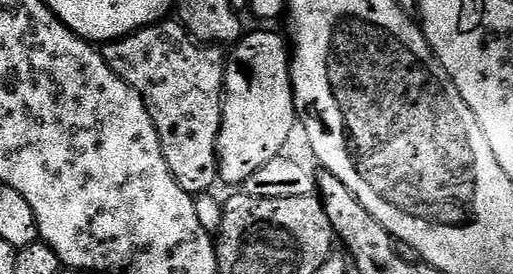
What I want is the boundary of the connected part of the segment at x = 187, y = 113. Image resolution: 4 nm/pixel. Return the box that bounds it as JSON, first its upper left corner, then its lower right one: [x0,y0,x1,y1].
[99,21,226,194]

